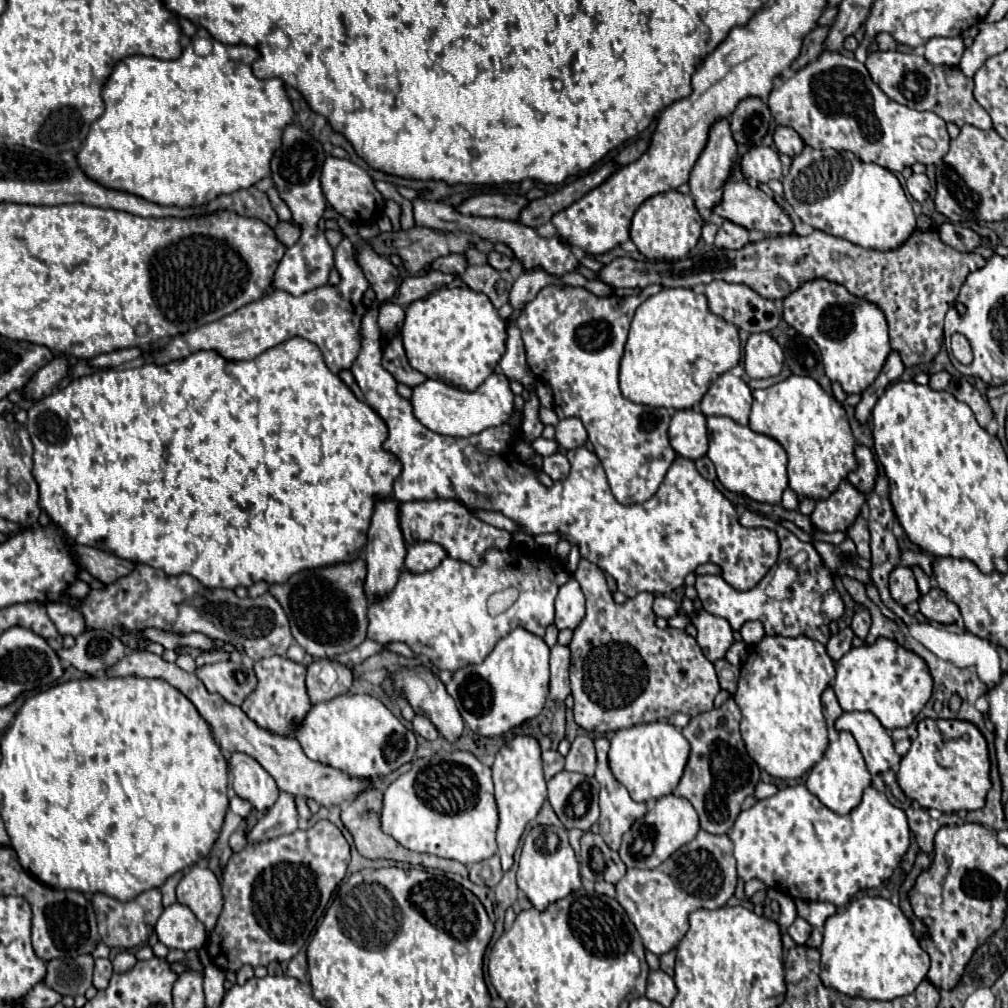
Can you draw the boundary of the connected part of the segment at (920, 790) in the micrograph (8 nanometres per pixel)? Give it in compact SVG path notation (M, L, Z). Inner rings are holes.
M922 719L918 723L918 737L912 741L912 747L900 761L898 769L898 783L906 797L918 801L924 809L938 809L942 813L956 813L956 811L976 811L982 809L986 803L986 793L992 787L990 781L990 755L988 743L978 727L970 721L960 719Z

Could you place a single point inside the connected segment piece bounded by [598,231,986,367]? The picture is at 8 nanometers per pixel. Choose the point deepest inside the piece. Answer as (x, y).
(914, 285)

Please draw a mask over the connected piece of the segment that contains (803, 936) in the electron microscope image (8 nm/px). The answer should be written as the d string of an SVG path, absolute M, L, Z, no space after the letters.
M796 917L796 921L788 927L790 937L792 937L798 945L804 945L804 943L806 943L806 939L810 937L810 931L812 931L812 925L810 925L806 919L802 919L802 917Z

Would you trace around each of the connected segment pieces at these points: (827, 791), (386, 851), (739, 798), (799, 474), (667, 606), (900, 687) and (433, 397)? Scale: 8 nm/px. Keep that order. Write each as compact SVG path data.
M842 731L842 733L838 733L838 739L828 745L822 761L818 761L812 767L812 771L808 775L808 781L806 781L806 787L830 811L834 811L838 815L846 815L860 803L862 793L870 785L870 781L872 781L872 775L866 769L866 763L864 763L864 757L862 757L860 749L858 749L856 739L850 733Z
M370 789L370 791L360 793L352 803L348 803L342 809L342 823L352 833L358 853L368 857L368 859L394 859L394 861L404 861L404 863L422 865L422 867L434 867L434 865L438 867L438 859L434 859L430 855L410 851L406 847L402 847L390 835L382 833L382 829L380 829L380 809L382 809L382 791L378 791L378 789Z
M730 697L722 703L722 707L714 707L702 715L692 717L682 729L682 735L690 743L690 757L674 795L686 797L700 815L700 827L714 835L722 835L732 829L742 801L754 793L754 787L760 781L760 769L750 759L738 725L740 709Z
M790 375L766 389L754 389L752 397L754 397L754 403L752 403L748 425L752 431L764 433L776 439L786 449L790 489L796 491L798 499L804 499L804 497L826 499L840 485L840 481L846 479L846 475L858 467L854 459L854 437L850 431L850 421L848 421L844 403L828 395L812 377Z
M656 595L652 609L654 609L654 613L656 613L658 617L668 619L668 617L674 617L674 615L678 613L678 603L674 603L674 601L672 601L670 597L666 597L666 595Z
M876 639L872 645L852 647L836 667L832 687L844 711L870 711L886 729L908 727L932 695L932 675L926 661L914 651L894 643L894 639Z
M492 373L480 387L474 391L464 391L446 385L444 381L428 379L426 383L414 387L412 395L412 407L416 419L430 427L430 431L438 431L440 435L452 435L452 437L470 437L474 433L482 433L488 427L498 427L510 419L514 413L514 393L510 391L510 381L500 375Z

